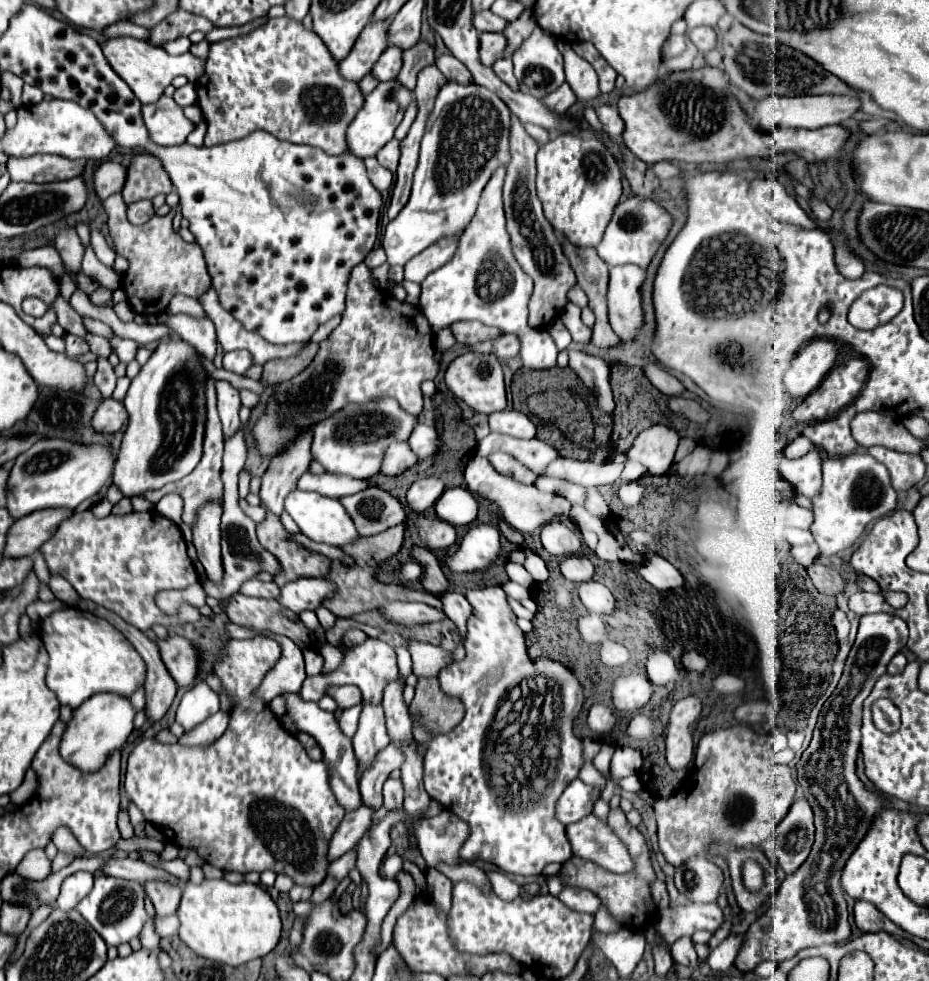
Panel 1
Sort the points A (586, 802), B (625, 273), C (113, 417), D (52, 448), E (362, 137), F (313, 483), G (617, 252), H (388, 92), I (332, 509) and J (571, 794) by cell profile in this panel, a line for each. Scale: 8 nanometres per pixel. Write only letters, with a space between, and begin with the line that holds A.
A J
B
C
D
E H
F
G
I

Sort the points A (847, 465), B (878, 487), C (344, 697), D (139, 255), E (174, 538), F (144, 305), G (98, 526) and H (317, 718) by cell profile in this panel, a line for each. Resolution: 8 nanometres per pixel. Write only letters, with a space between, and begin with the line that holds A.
A B
C
D F
E G
H

